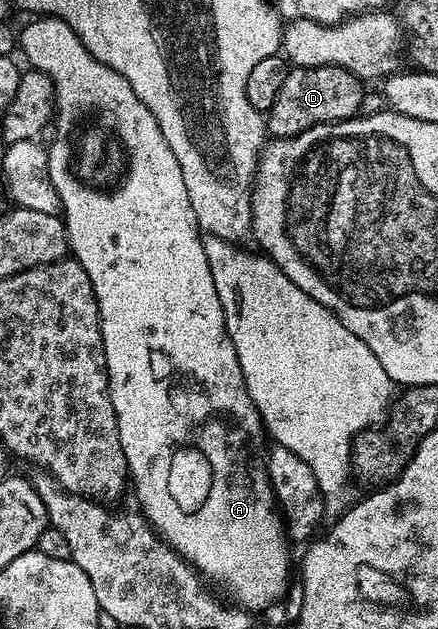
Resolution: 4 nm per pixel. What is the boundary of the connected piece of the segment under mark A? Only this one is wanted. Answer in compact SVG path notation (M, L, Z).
M34 17L31 20L31 23L20 31L20 51L26 54L26 59L30 62L27 64L33 70L44 73L54 83L54 136L46 147L48 177L62 202L60 215L66 224L69 254L77 259L84 273L88 273L92 281L100 317L106 372L110 378L112 409L118 418L120 445L124 449L132 491L134 487L139 501L142 502L140 511L146 522L177 555L182 556L207 584L215 588L223 587L227 591L225 594L237 606L257 613L272 606L285 593L286 586L290 583L290 551L286 548L288 532L276 506L270 474L266 471L263 456L254 452L254 446L262 437L264 439L262 418L244 385L244 373L240 369L236 349L226 332L226 318L220 305L220 293L216 293L216 281L212 281L212 269L208 269L208 257L204 253L204 235L198 229L196 213L192 213L192 201L188 201L188 189L184 186L184 176L180 173L180 164L176 162L176 153L168 149L168 141L164 141L164 133L160 133L156 117L152 117L148 105L144 105L144 101L140 101L140 97L132 93L132 85L124 81L124 77L115 67L96 61L96 57L88 53L80 37L76 37L74 30L63 19Z

